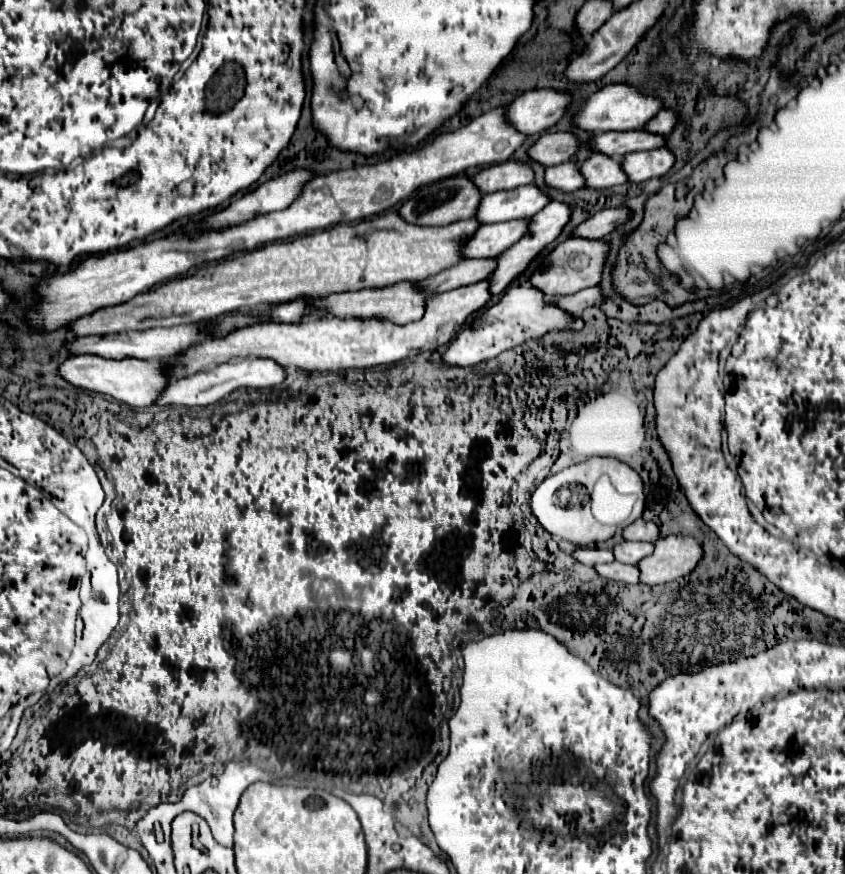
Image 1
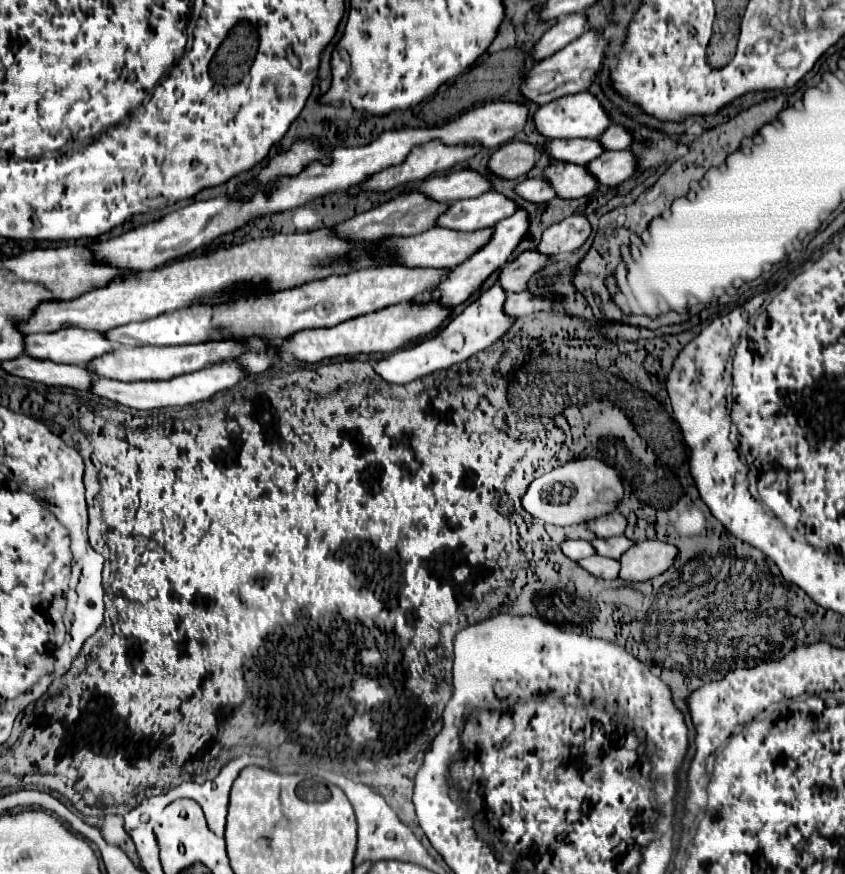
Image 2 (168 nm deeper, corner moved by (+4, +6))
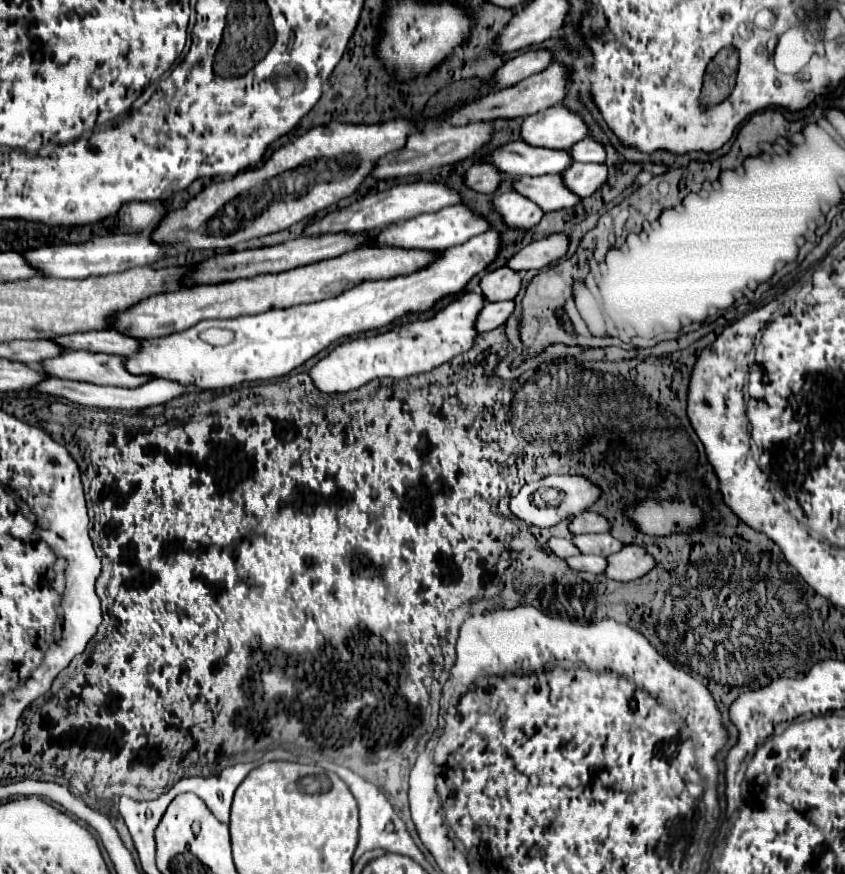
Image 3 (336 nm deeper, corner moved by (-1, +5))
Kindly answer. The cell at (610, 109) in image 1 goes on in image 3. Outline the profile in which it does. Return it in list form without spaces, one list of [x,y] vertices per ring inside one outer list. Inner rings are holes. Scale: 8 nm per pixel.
[[[554,105],[526,117],[520,127],[520,137],[534,147],[568,151],[574,143],[588,137],[588,127],[566,107]]]

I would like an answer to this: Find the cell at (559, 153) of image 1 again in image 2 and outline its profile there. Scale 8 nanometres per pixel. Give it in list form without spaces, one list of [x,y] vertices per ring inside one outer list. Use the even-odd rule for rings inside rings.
[[[513,140],[493,152],[489,158],[489,168],[501,178],[517,178],[535,166],[535,158],[537,148],[533,144]]]

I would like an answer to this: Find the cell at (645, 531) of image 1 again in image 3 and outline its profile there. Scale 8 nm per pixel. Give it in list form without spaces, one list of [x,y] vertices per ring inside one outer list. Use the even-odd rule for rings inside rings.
[[[586,511],[586,513],[578,515],[578,517],[574,517],[568,523],[568,529],[574,535],[578,535],[578,533],[608,533],[610,531],[610,523],[604,517],[598,517],[596,513]]]

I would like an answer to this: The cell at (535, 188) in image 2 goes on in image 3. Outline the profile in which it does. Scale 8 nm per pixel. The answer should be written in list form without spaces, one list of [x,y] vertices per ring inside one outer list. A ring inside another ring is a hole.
[[[496,193],[492,199],[492,209],[502,217],[508,229],[530,229],[542,219],[542,211],[526,197],[518,193]]]

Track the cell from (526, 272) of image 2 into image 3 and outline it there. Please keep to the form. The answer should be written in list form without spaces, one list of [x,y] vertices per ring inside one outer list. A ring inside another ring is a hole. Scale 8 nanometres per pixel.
[[[500,267],[480,279],[480,289],[486,301],[512,301],[520,291],[520,275]]]

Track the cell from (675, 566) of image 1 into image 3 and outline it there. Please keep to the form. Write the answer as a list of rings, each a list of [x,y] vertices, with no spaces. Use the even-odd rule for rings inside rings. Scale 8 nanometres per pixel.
[[[624,545],[618,553],[606,557],[606,577],[614,581],[632,581],[648,573],[654,567],[654,559],[646,553],[644,547],[638,545]]]

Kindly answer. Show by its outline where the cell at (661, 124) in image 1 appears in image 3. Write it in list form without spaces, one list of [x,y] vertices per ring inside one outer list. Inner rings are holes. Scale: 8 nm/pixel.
[[[584,139],[570,149],[570,155],[572,161],[580,161],[580,163],[604,163],[606,149],[592,139]]]

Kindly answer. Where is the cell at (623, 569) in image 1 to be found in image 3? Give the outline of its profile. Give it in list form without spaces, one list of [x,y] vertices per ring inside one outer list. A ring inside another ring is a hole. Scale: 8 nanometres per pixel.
[[[574,555],[574,557],[568,557],[566,563],[574,571],[588,571],[594,575],[600,575],[606,569],[606,559],[598,555]]]

